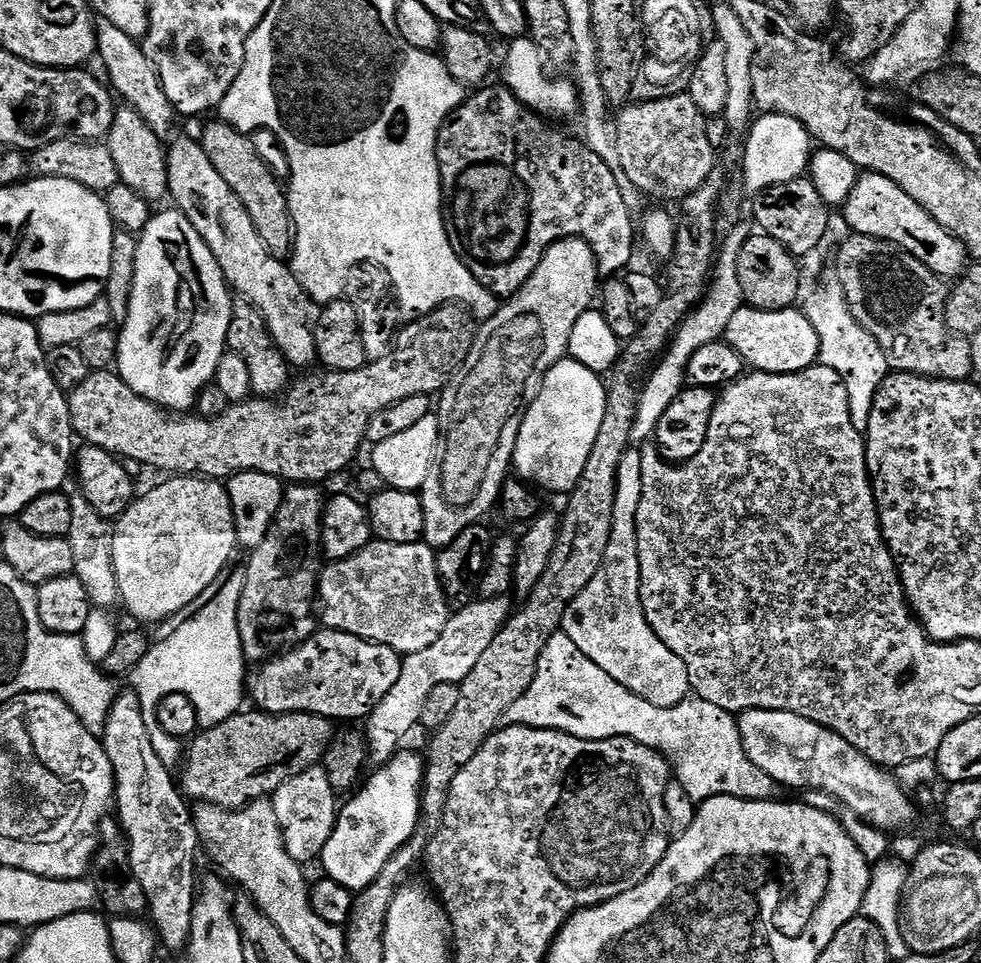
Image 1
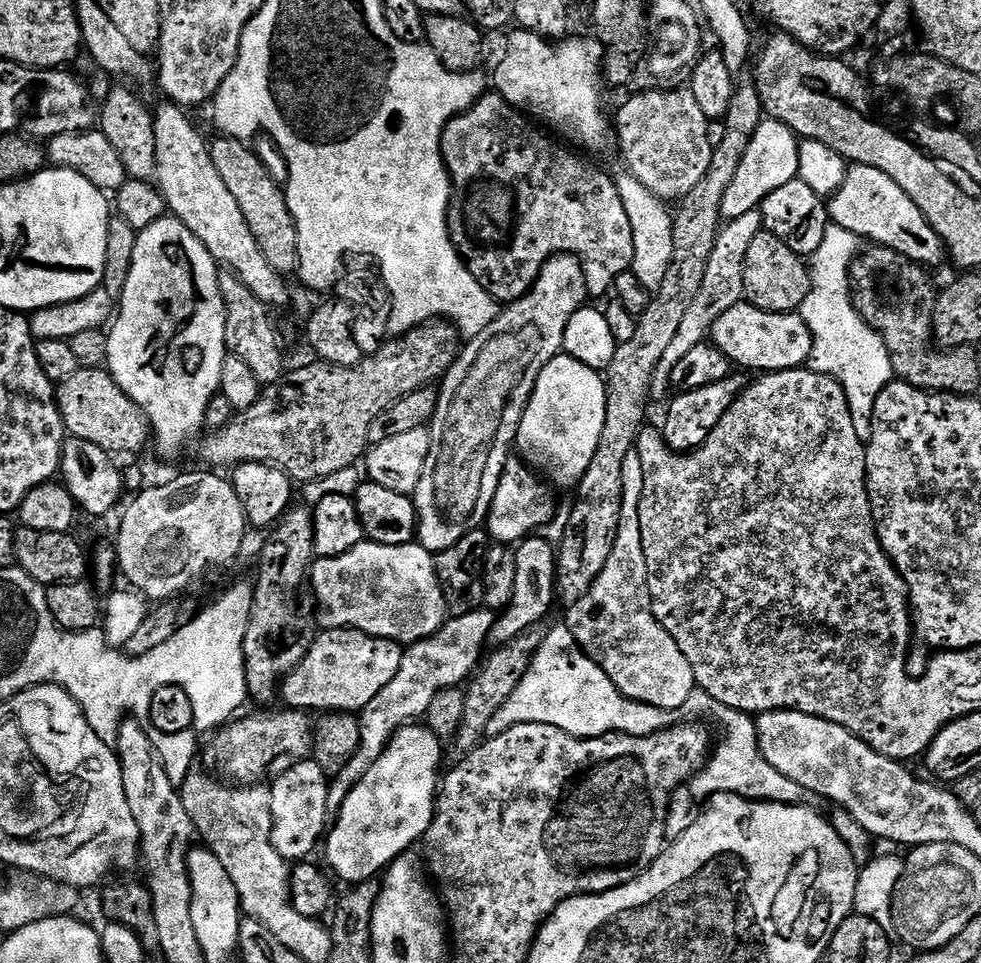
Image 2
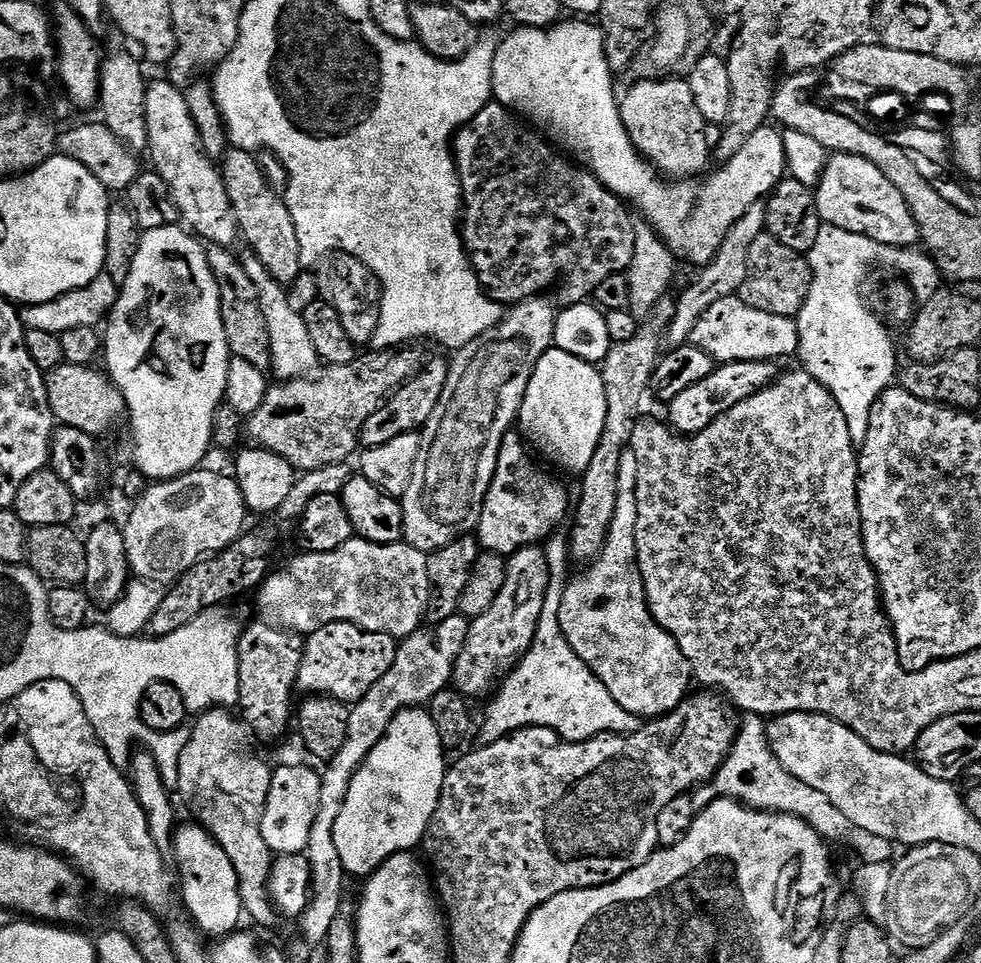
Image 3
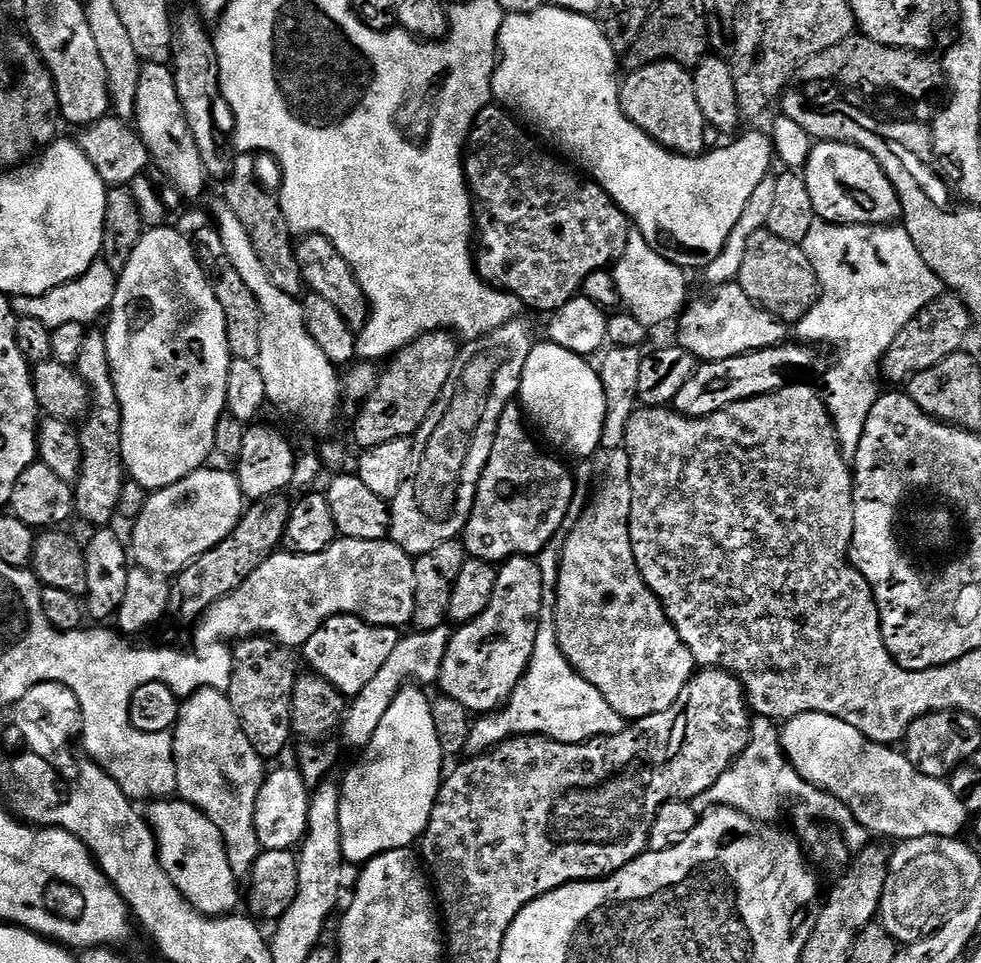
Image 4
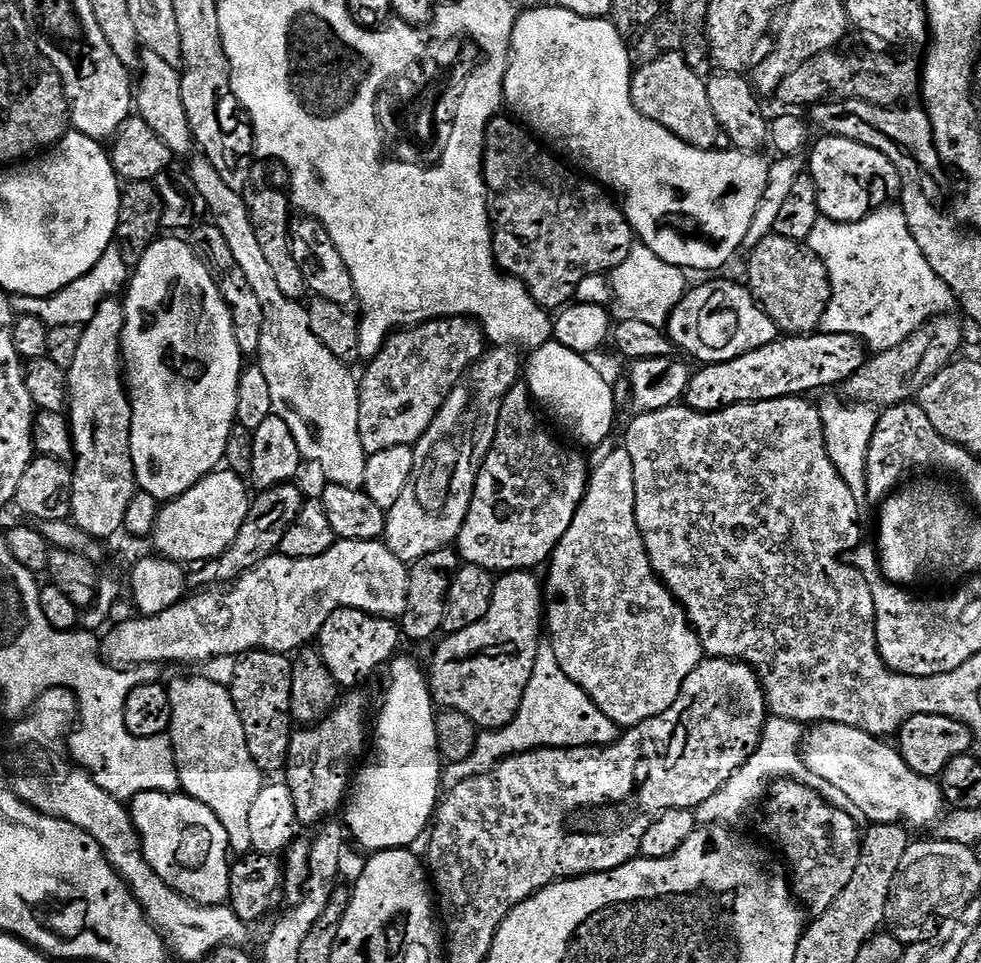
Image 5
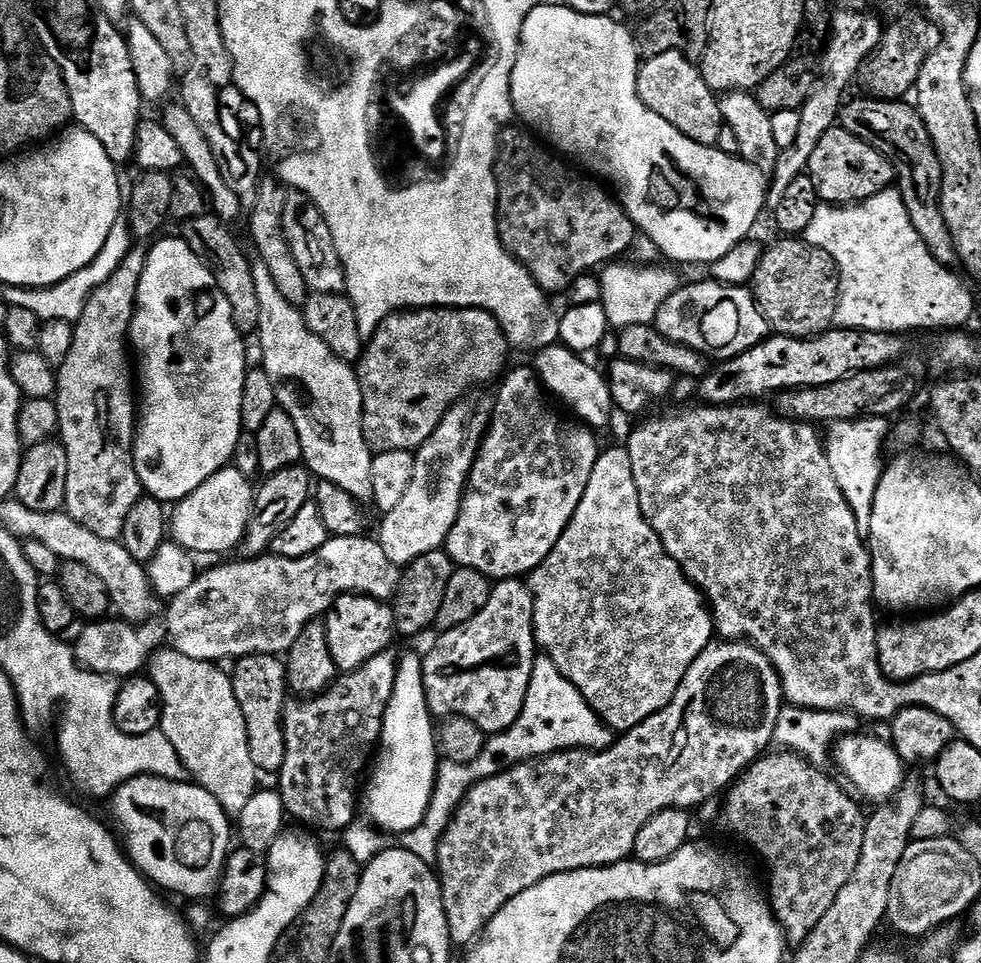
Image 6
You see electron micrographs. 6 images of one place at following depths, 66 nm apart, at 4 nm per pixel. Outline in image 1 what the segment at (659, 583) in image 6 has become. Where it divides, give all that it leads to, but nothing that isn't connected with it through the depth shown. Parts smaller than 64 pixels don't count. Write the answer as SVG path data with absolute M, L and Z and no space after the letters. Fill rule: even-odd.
M631 451L622 454L616 479L615 514L613 516L613 544L606 548L603 564L598 574L590 580L578 598L567 608L561 631L614 682L626 686L638 698L646 698L659 708L678 706L689 699L692 683L686 670L686 662L658 638L650 626L641 604L641 563L638 560L637 514L638 502L642 502L642 458ZM604 584L610 584L612 605L600 604L600 592Z

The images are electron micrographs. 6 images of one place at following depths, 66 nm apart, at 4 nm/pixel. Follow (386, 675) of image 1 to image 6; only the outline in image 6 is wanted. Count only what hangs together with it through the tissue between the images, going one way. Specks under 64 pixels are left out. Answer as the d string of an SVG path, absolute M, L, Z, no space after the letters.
M359 594L338 597L326 620L326 634L330 654L334 654L334 662L341 673L358 670L358 666L370 662L370 658L389 651L393 647L392 639L398 636L391 603Z

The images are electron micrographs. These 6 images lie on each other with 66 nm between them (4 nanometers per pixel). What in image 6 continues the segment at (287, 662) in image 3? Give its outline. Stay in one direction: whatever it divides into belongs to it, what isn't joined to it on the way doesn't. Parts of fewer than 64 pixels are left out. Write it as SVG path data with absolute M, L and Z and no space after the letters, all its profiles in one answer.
M250 654L235 661L230 675L234 686L234 698L242 706L242 718L246 718L246 738L250 742L250 758L257 773L279 774L282 762L286 762L286 734L284 733L284 706L290 699L288 666L279 655Z

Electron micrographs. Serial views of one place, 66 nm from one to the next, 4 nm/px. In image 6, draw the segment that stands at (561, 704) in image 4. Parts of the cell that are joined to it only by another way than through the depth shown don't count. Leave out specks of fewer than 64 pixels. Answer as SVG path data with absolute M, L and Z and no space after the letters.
M543 654L537 655L532 677L530 678L530 686L526 694L526 702L524 703L524 709L518 718L518 722L514 722L514 726L510 726L505 732L489 735L484 741L482 754L478 754L478 758L474 758L474 762L470 762L469 764L450 764L444 762L437 767L436 785L432 791L430 806L426 810L426 814L422 818L420 825L414 830L403 833L399 837L399 847L406 849L410 854L414 854L423 860L429 862L435 861L440 840L443 838L445 830L448 829L448 823L452 821L452 815L456 813L457 806L464 801L465 794L479 780L497 776L500 772L505 772L511 765L522 764L542 756L552 756L556 752L568 752L571 748L603 750L608 748L612 743L614 743L612 729L600 719L599 714L586 702L586 698L582 698L580 691L560 673L558 666L554 666L554 662L549 656Z

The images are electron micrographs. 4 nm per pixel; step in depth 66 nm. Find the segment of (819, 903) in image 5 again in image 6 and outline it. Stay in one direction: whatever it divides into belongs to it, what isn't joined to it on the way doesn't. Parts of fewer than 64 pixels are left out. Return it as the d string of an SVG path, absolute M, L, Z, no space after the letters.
M773 751L761 756L727 789L718 817L725 830L742 843L749 844L768 867L766 892L772 913L780 923L785 941L792 946L804 944L810 930L822 922L826 910L834 906L834 898L838 898L842 886L850 882L858 858L862 858L865 813L860 813L859 806L830 777L827 771L821 771L816 764L793 751Z

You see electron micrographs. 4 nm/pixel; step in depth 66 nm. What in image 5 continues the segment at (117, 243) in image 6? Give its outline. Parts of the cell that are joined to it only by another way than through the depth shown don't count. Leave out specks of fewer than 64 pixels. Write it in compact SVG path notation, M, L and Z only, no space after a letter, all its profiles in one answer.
M113 246L105 250L102 258L85 274L70 286L58 290L52 296L17 296L11 297L12 311L16 314L42 318L50 326L83 326L90 322L98 306L106 299L115 297L125 287L130 276L130 264L120 257L121 249Z

